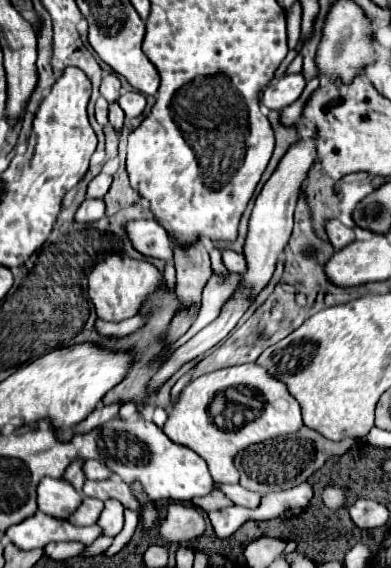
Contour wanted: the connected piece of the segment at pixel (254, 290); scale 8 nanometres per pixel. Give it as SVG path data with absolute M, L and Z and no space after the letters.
M298 140L288 152L286 156L280 160L276 172L270 176L270 180L264 184L264 190L258 194L256 198L256 206L252 210L250 216L250 228L248 228L248 238L244 244L244 258L246 258L246 272L242 274L238 286L234 288L234 292L246 294L250 296L250 300L254 300L270 282L278 260L282 258L284 246L290 240L292 234L292 214L298 202L298 192L300 186L308 174L308 168L312 166L316 158L316 148L314 142L302 142Z

